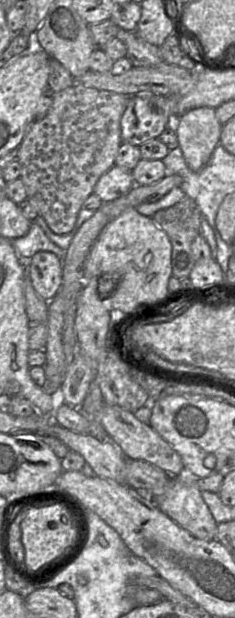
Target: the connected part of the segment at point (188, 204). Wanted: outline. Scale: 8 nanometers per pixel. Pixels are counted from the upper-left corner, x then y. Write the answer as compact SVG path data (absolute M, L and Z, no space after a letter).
M184 196L177 204L159 210L153 221L169 237L172 252L172 275L178 279L189 278L195 265L191 245L200 234L201 212L196 202Z

